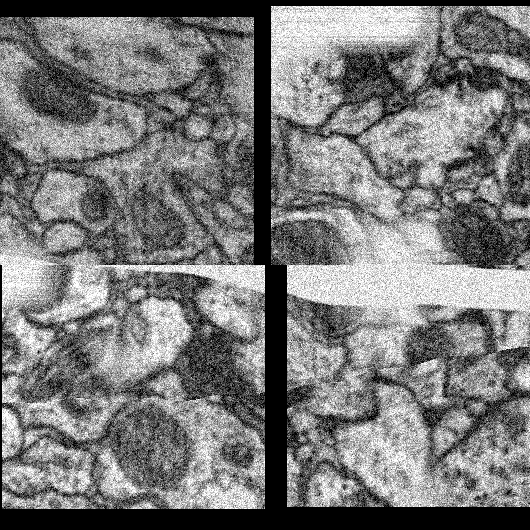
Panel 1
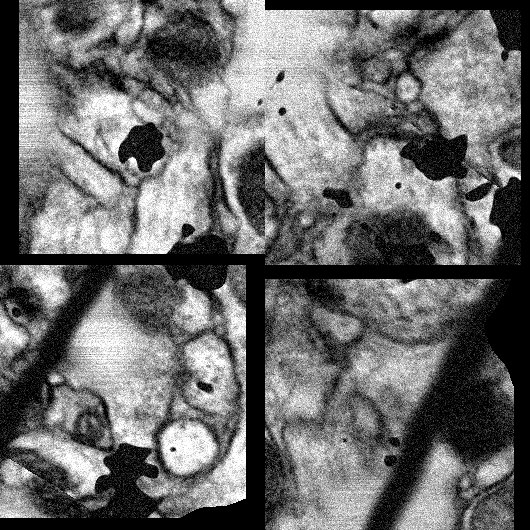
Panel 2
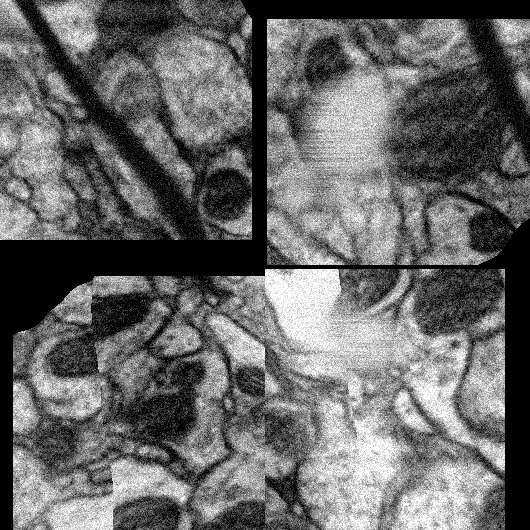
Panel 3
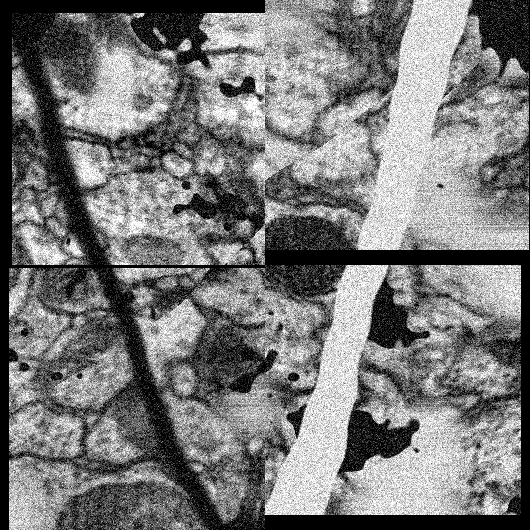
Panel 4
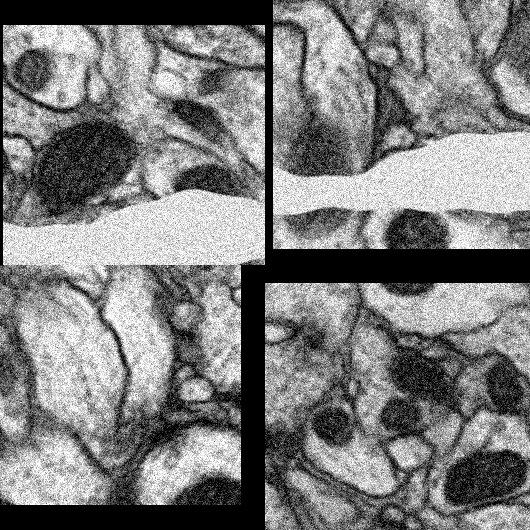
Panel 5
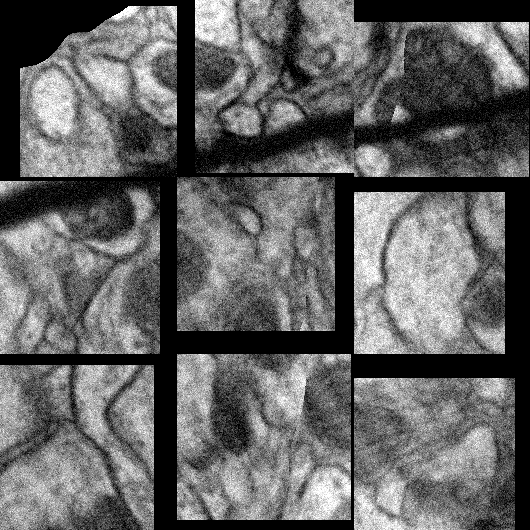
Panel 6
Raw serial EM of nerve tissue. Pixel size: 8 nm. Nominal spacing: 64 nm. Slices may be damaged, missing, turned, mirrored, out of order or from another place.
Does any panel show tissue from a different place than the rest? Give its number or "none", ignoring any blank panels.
none

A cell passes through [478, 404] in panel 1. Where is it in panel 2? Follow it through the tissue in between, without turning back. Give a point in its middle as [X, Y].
[419, 382]

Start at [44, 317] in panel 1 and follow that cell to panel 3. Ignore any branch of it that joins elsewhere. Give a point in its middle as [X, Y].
[180, 406]

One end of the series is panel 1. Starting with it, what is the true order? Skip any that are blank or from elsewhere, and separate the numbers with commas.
1, 4, 2, 5, 6, 3

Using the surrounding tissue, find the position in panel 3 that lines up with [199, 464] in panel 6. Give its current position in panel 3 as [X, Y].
[311, 205]

